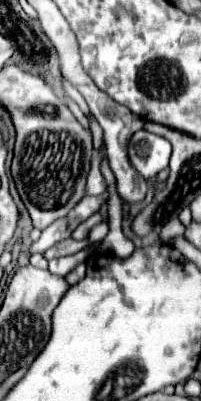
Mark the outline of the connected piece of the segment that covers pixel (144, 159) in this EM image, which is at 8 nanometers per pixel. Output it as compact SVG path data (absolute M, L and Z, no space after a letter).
M138 130L128 142L128 160L144 180L152 180L168 166L170 150L172 148L166 138Z

